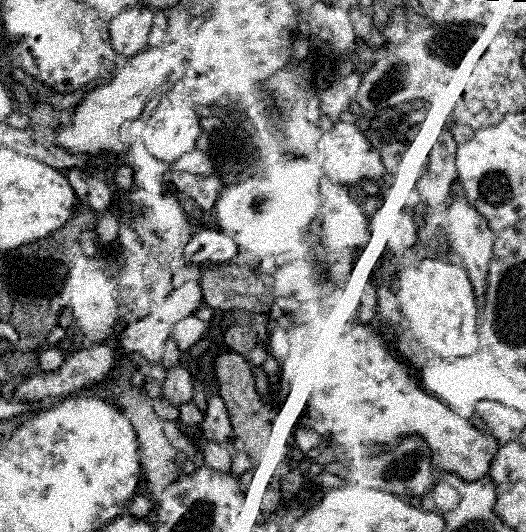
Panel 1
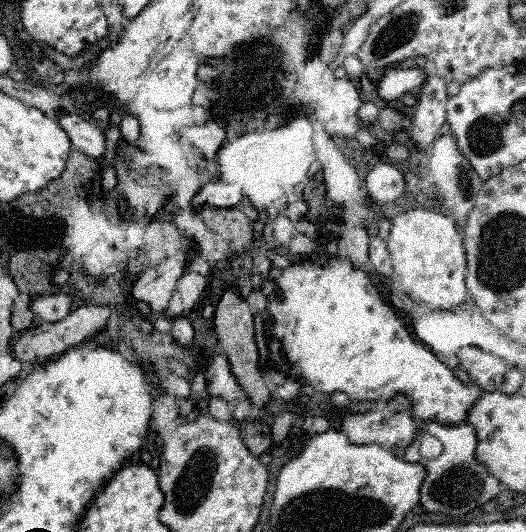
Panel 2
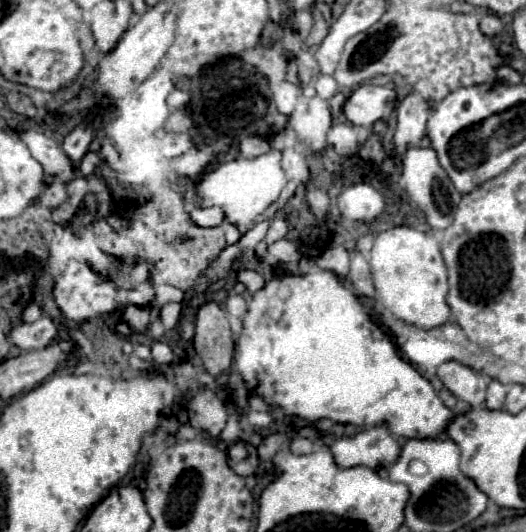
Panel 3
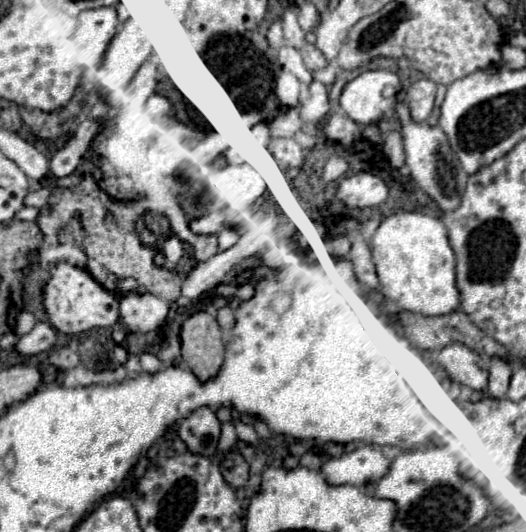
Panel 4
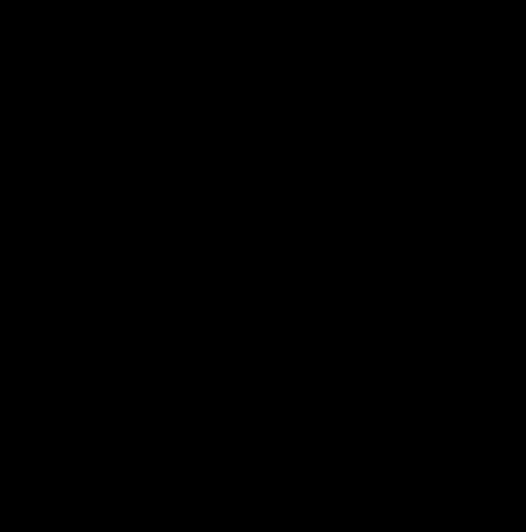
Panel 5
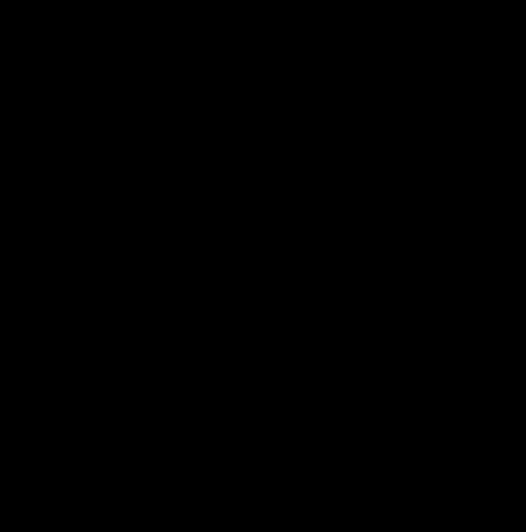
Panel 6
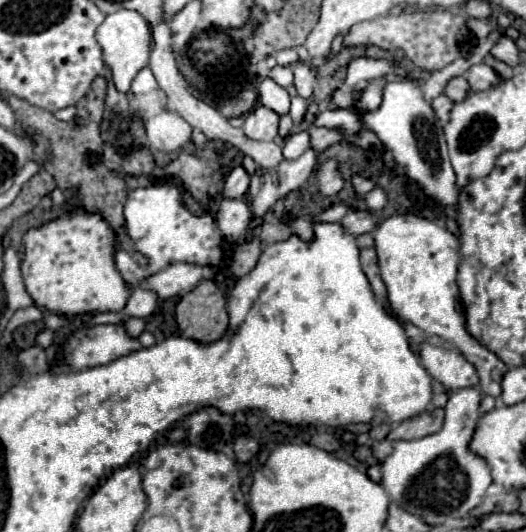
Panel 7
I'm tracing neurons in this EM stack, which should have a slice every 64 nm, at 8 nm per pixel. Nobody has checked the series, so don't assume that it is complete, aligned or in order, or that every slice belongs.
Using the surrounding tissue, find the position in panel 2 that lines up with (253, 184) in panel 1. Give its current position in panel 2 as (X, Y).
(250, 134)

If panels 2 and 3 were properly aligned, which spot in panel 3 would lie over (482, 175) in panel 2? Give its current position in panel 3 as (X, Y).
(460, 194)

